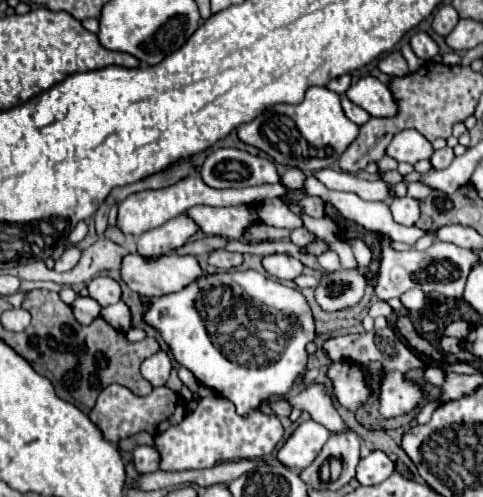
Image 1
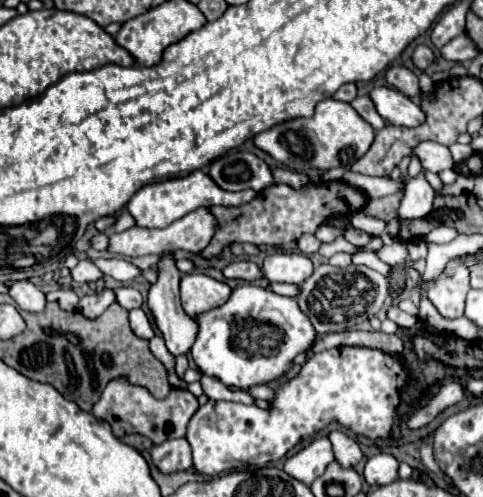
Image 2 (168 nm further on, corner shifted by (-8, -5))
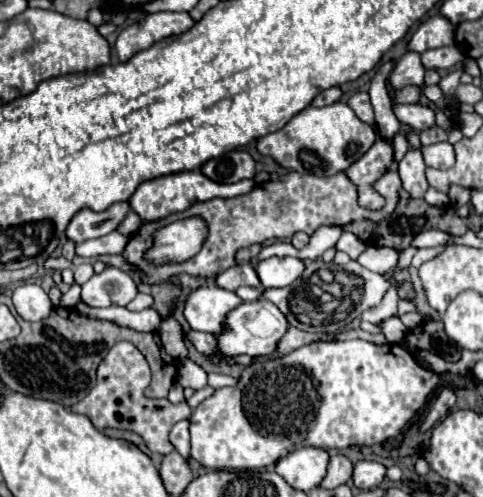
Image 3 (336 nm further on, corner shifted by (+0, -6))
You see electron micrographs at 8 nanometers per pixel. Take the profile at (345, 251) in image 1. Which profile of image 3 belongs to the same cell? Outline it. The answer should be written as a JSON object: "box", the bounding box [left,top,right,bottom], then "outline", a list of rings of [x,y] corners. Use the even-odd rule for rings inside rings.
{"box":[356,247,400,275],"outline":[[[368,247],[356,261],[362,267],[366,267],[366,269],[384,275],[384,273],[388,273],[396,265],[398,253],[400,251],[390,249],[390,247]]]}

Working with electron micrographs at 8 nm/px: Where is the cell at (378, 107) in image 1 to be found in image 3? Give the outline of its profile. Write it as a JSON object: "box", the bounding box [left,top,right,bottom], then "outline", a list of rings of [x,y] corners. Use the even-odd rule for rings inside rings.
{"box":[392,103,434,131],"outline":[[[394,103],[392,111],[400,123],[404,123],[416,131],[422,131],[422,129],[428,129],[434,125],[434,109],[432,107],[424,107],[418,103],[414,103],[414,105]]]}

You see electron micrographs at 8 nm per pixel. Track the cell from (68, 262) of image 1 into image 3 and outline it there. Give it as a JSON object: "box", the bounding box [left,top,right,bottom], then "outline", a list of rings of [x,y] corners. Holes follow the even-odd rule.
{"box":[74,263,94,285],"outline":[[[90,263],[74,267],[74,283],[78,283],[78,285],[84,285],[92,275],[94,275],[94,271],[92,271]]]}

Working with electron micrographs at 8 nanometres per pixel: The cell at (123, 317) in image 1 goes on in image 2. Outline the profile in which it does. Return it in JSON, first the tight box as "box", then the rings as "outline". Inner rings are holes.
{"box":[130,308,154,340],"outline":[[[140,308],[130,312],[130,326],[134,328],[134,334],[140,336],[140,338],[150,340],[154,336],[154,328],[152,328],[148,316],[144,314],[144,310],[140,310]]]}

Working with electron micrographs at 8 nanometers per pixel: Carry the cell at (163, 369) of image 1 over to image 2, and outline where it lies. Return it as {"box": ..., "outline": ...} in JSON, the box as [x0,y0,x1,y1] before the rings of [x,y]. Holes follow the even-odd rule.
{"box":[148,254,198,356],"outline":[[[164,254],[164,258],[158,262],[158,266],[160,266],[158,280],[156,280],[156,284],[152,284],[152,288],[148,292],[148,306],[156,318],[156,326],[162,330],[168,350],[174,356],[180,356],[180,354],[190,352],[190,348],[196,340],[196,334],[198,334],[198,322],[194,318],[190,318],[180,304],[180,276],[182,274],[176,270],[174,258],[170,254]]]}

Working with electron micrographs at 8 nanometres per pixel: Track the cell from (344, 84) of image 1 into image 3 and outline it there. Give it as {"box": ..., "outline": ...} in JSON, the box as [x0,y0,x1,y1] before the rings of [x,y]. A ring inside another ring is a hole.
{"box":[312,87,342,107],"outline":[[[330,87],[330,89],[322,91],[322,93],[312,101],[312,105],[324,107],[324,105],[332,105],[332,103],[336,103],[336,101],[340,101],[340,99],[342,99],[342,89],[340,89],[340,87]]]}

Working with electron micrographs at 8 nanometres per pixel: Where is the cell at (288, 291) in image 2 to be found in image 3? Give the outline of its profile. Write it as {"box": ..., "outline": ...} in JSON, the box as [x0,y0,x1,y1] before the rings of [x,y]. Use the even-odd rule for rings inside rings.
{"box":[236,287,266,301],"outline":[[[240,287],[236,293],[242,301],[256,301],[264,295],[264,291],[266,291],[264,287]]]}

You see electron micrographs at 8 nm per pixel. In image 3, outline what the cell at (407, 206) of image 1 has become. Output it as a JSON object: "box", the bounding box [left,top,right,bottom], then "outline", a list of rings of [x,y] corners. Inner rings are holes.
{"box":[400,151,428,199],"outline":[[[408,151],[404,155],[404,159],[400,161],[400,179],[402,179],[402,187],[410,193],[412,199],[422,199],[426,189],[428,189],[428,181],[424,175],[424,159],[420,151]]]}

